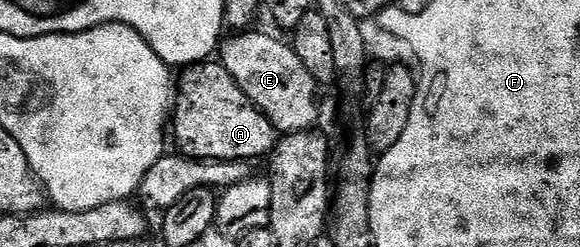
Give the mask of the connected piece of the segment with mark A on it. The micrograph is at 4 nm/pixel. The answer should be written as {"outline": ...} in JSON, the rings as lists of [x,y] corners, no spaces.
{"outline":[[[189,66],[175,84],[175,99],[171,105],[171,140],[177,143],[176,151],[180,155],[188,156],[190,160],[208,160],[210,162],[224,162],[236,160],[238,162],[254,162],[262,156],[268,157],[272,153],[279,133],[271,122],[261,115],[259,109],[251,103],[224,67],[205,68],[209,66]]]}

